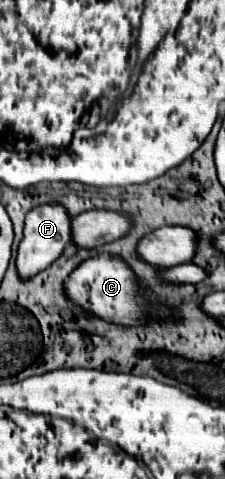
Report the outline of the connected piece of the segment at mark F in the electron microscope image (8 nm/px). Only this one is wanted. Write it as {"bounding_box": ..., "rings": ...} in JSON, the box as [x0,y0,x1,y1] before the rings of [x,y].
{"bounding_box":[16,203,72,279],"rings":[[[44,203],[32,211],[28,211],[24,221],[24,237],[18,247],[18,259],[16,267],[20,277],[28,279],[40,271],[44,271],[50,263],[58,259],[58,255],[64,251],[64,247],[72,241],[72,219],[64,207],[58,203]]]}

